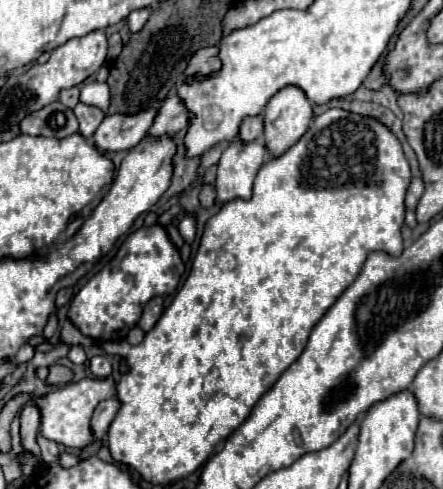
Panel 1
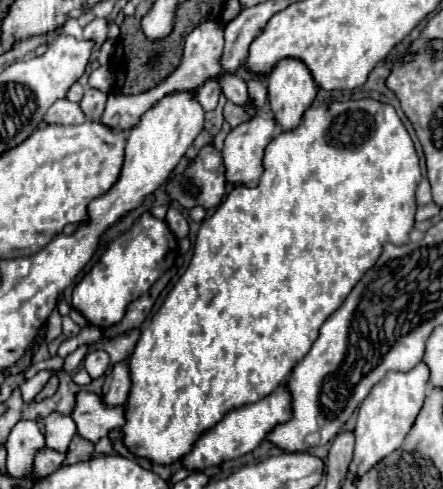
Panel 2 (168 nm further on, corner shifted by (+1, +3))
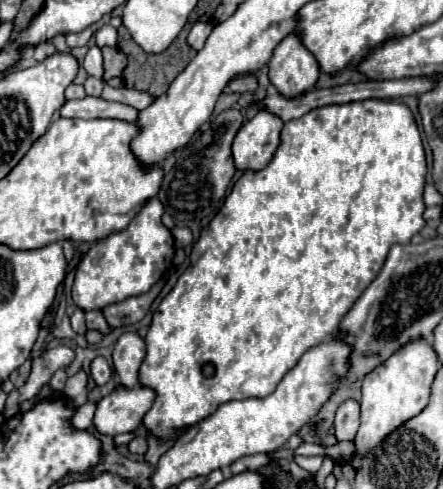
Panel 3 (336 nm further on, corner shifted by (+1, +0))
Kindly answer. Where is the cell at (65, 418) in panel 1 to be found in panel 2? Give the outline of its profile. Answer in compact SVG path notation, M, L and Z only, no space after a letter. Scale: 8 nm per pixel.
M81 390L75 396L71 418L77 424L77 434L95 444L99 438L107 436L113 428L119 428L125 422L125 408L107 408L95 392Z

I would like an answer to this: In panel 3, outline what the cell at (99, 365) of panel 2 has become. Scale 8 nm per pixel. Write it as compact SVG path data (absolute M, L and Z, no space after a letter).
M97 357L91 363L91 377L95 379L97 385L105 385L111 379L111 367L109 367L109 363L103 357Z

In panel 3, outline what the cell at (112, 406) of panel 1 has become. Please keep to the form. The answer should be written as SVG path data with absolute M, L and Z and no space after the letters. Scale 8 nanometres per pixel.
M129 331L119 337L113 349L113 365L119 375L119 383L125 387L139 385L139 367L145 359L145 341L139 333Z

